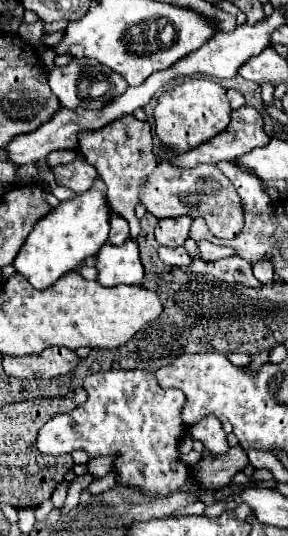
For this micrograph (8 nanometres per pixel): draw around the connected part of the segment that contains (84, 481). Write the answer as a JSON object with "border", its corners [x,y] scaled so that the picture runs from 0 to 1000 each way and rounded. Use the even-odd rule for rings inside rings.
{"border":[[[299,881],[292,888],[264,888],[250,899],[243,899],[243,914],[236,914],[236,929],[229,929],[229,937],[222,937],[222,944],[215,944],[215,955],[229,959],[229,955],[243,955],[264,940],[271,940],[271,925],[278,925],[278,918],[285,914],[299,914],[313,903],[326,899],[326,888],[313,884],[313,881]]]}

